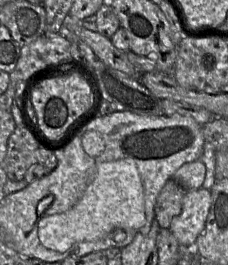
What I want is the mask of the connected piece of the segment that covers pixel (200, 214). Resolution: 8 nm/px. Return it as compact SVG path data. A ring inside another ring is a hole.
M205 188L186 191L182 211L175 216L169 229L183 249L193 249L203 231L211 207L211 191Z

